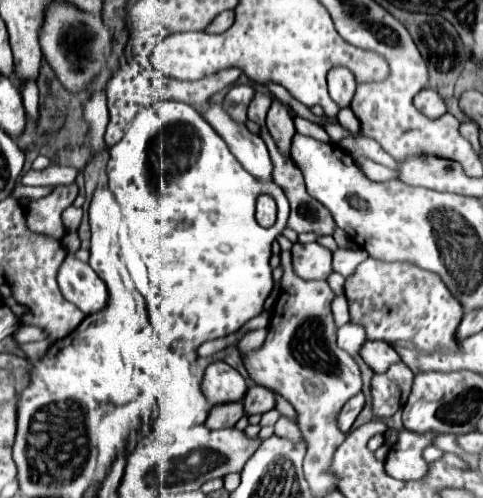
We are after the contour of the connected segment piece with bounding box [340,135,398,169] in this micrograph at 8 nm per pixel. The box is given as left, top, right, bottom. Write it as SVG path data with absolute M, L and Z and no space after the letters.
M348 137L348 139L344 139L342 143L340 143L346 151L350 151L350 155L356 159L356 157L360 157L360 155L366 155L368 159L372 159L372 161L376 161L376 163L380 163L380 165L384 165L384 167L388 167L388 169L398 169L398 163L376 143L376 141L372 141L372 139L368 139L368 137Z

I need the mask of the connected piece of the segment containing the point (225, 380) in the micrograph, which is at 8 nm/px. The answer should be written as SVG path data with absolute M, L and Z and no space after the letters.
M216 361L206 369L202 391L212 405L218 405L218 403L240 401L246 395L248 385L246 379L236 369L232 369L222 361Z

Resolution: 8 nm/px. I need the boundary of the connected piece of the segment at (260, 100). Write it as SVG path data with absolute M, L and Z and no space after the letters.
M256 93L250 107L248 107L248 119L258 123L258 125L264 125L264 119L266 119L266 113L268 113L268 107L270 107L270 95L266 93Z

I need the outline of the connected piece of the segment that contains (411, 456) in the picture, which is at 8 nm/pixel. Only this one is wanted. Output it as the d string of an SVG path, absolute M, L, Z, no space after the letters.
M408 429L398 431L398 441L390 447L386 457L386 471L394 479L420 481L428 475L428 461L422 457L424 449L434 443L440 433L414 433Z

